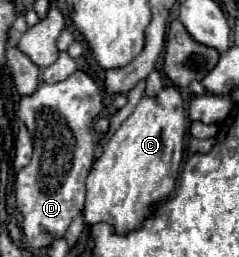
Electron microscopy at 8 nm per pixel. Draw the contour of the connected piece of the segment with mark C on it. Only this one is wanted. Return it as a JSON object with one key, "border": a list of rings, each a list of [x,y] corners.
{"border":[[[166,85],[156,97],[142,97],[134,113],[104,147],[102,157],[92,165],[86,179],[86,223],[94,225],[106,221],[116,227],[116,233],[138,229],[150,215],[148,205],[162,203],[174,191],[184,157],[186,133],[187,116],[178,87]]]}

